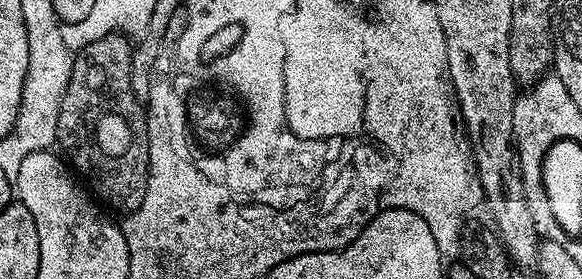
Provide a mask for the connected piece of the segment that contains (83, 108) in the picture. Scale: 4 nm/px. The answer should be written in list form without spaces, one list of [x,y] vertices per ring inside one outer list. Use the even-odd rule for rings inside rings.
[[[120,33],[105,35],[101,40],[95,40],[79,50],[73,58],[70,83],[67,84],[62,106],[59,108],[56,139],[59,146],[69,153],[68,161],[71,166],[73,161],[74,168],[93,185],[92,193],[102,203],[105,201],[107,205],[122,210],[122,215],[125,216],[132,214],[139,208],[139,204],[143,204],[148,178],[147,110],[142,99],[137,98],[131,88],[133,52],[130,39]]]

